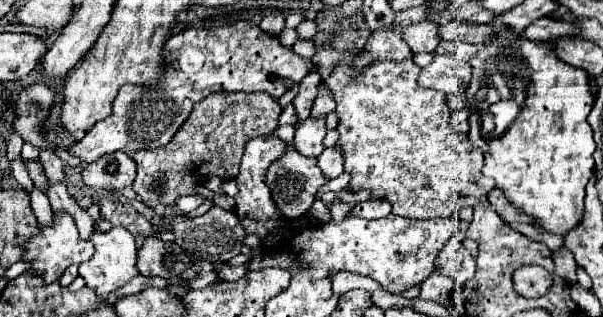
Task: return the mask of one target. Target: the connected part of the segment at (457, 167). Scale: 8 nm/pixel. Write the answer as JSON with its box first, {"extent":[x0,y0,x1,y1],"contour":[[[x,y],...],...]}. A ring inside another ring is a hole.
{"extent":[324,56,494,220],"contour":[[[344,56],[342,58],[342,64],[338,68],[334,68],[334,72],[324,80],[326,86],[332,90],[334,94],[334,100],[336,100],[336,114],[340,116],[340,124],[338,124],[338,132],[340,132],[340,140],[338,140],[338,146],[344,154],[344,170],[352,176],[350,180],[350,188],[354,190],[362,190],[362,188],[370,188],[372,190],[372,198],[388,198],[388,202],[392,204],[392,210],[394,214],[398,216],[408,216],[408,218],[416,218],[416,220],[428,220],[428,218],[436,218],[436,216],[452,216],[452,212],[456,212],[458,208],[462,206],[474,206],[478,202],[484,202],[488,198],[488,192],[494,190],[494,182],[492,178],[486,178],[480,170],[482,170],[482,152],[470,144],[468,136],[466,134],[456,134],[456,132],[450,132],[450,108],[446,104],[446,96],[436,92],[436,90],[424,90],[416,84],[416,78],[420,74],[420,68],[408,60],[408,62],[378,62],[376,66],[372,66],[372,70],[364,70],[360,76],[354,76],[352,72],[352,62],[356,60],[356,56]]]}

